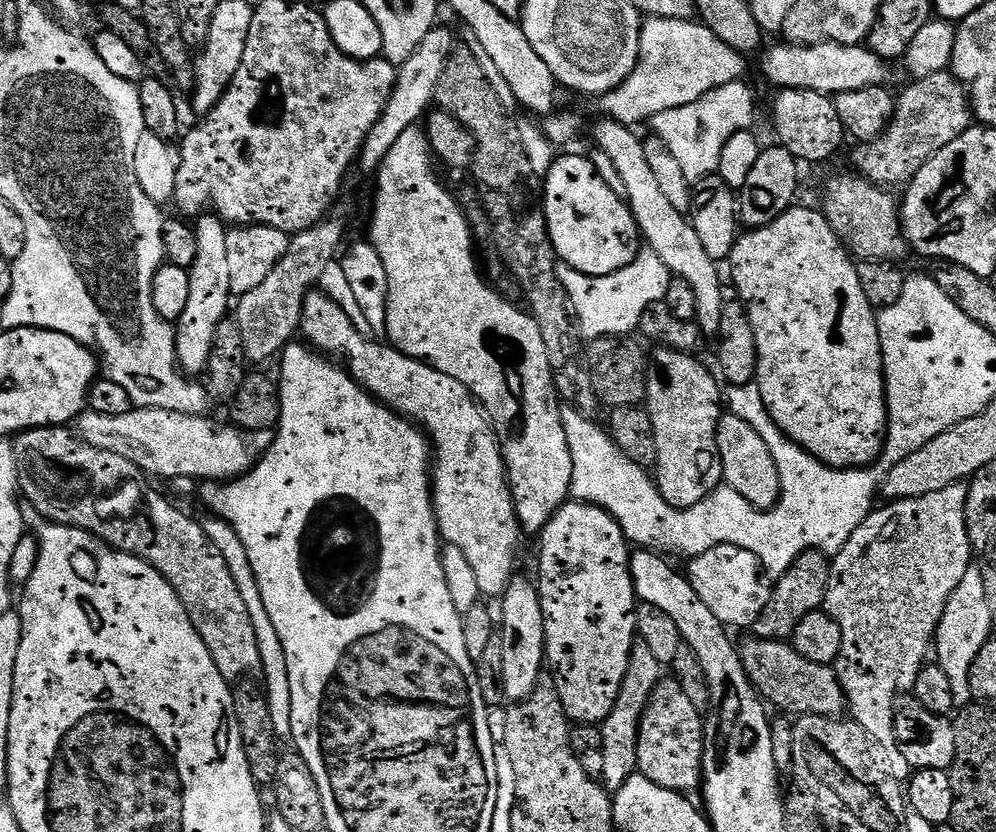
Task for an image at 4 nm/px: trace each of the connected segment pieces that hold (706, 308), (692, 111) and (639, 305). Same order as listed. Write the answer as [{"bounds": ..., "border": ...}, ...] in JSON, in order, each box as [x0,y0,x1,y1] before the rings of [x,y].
[{"bounds":[592,118,726,337],"border":[[[600,118],[593,130],[592,136],[598,147],[604,151],[606,159],[612,163],[616,176],[620,179],[619,187],[626,197],[628,209],[640,228],[640,234],[645,245],[652,247],[652,252],[673,272],[681,276],[689,284],[690,295],[696,301],[695,323],[699,324],[700,331],[706,337],[715,337],[722,322],[722,306],[726,293],[720,289],[720,272],[717,261],[706,254],[706,248],[698,239],[698,234],[692,229],[689,217],[674,206],[670,206],[666,194],[658,187],[654,173],[646,162],[643,139],[635,136],[633,129],[627,124],[620,124],[611,118]]]},{"bounds":[650,83,756,178],"border":[[[734,83],[715,88],[698,102],[664,111],[650,122],[651,129],[667,140],[671,152],[689,178],[706,178],[713,175],[720,167],[722,148],[726,142],[734,134],[747,132],[753,127],[756,104],[752,101],[751,90],[740,87],[744,86]]]},{"bounds":[556,262,667,339],"border":[[[563,262],[557,265],[556,273],[567,292],[577,329],[585,339],[600,339],[604,336],[627,337],[635,333],[632,331],[635,328],[637,331],[641,327],[649,309],[656,306],[651,304],[658,303],[667,294],[667,282],[648,280],[647,270],[640,267],[623,268],[610,275],[586,276],[580,271],[569,268]]]}]

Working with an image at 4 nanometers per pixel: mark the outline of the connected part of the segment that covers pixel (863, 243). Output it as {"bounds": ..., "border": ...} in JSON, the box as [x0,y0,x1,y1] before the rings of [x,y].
{"bounds":[822,176,906,262],"border":[[[832,176],[828,185],[824,188],[824,205],[822,211],[828,220],[828,225],[836,232],[840,243],[848,249],[849,253],[857,261],[861,260],[882,260],[885,262],[895,261],[895,256],[900,256],[906,250],[906,239],[900,226],[900,204],[891,196],[887,187],[871,184],[863,178],[851,180],[848,176]]]}

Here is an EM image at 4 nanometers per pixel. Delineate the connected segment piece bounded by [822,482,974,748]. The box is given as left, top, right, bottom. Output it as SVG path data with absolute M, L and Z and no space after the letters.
M961 482L946 486L940 493L885 503L885 508L877 507L862 522L862 526L858 526L858 530L854 530L854 534L850 534L850 542L846 542L846 546L842 546L839 552L835 553L828 570L828 589L824 595L822 608L840 628L840 655L836 658L834 671L839 679L840 687L844 691L849 715L853 721L872 734L880 744L889 748L896 744L896 705L894 706L894 704L900 687L911 689L915 685L921 668L925 667L927 660L924 659L930 656L936 628L940 625L940 619L948 605L948 599L952 597L958 582L962 582L962 578L967 574L974 560L972 544L968 540L968 519L964 516L967 501L968 484Z

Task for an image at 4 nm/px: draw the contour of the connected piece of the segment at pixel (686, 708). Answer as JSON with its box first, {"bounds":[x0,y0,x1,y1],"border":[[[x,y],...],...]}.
{"bounds":[636,682,705,794],"border":[[[679,682],[672,684],[672,692],[664,687],[655,688],[644,707],[638,730],[636,767],[639,775],[650,778],[650,782],[666,790],[688,794],[691,788],[699,789],[702,784],[705,721],[701,709],[686,698],[686,690],[682,690]]]}

